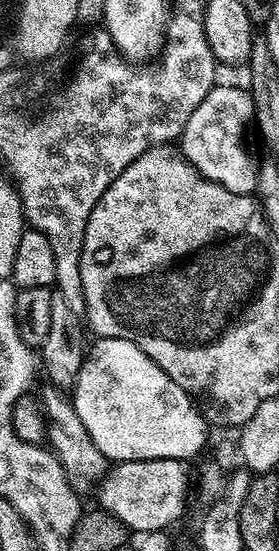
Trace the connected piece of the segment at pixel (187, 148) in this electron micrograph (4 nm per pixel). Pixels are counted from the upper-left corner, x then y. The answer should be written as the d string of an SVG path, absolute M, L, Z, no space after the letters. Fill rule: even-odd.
M217 84L205 94L205 102L189 114L189 122L179 139L184 160L193 165L204 179L219 184L231 193L252 195L256 186L256 165L252 164L243 144L243 127L253 120L253 102L248 89Z

